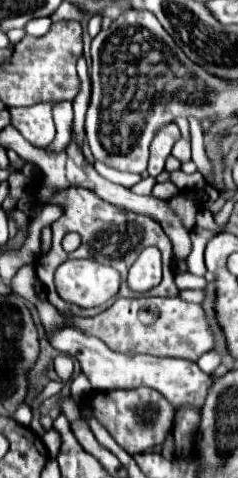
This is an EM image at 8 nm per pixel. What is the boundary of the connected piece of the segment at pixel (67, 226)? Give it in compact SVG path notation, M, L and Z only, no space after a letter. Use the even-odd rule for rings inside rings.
M70 187L65 190L57 190L51 194L51 204L63 208L63 216L57 218L53 224L51 224L51 230L53 230L53 248L51 252L47 254L40 254L37 258L37 265L35 265L35 271L37 277L47 288L47 300L59 310L59 314L71 314L71 316L95 316L99 312L99 308L89 308L89 310L83 310L83 308L77 308L77 306L71 306L63 300L59 300L57 292L55 292L55 284L53 284L53 274L55 270L59 268L61 262L65 260L71 260L71 258L93 258L93 260L99 260L99 262L105 262L113 268L119 270L121 278L127 278L127 270L131 268L131 264L135 262L137 254L141 254L143 248L147 246L157 246L163 254L163 282L149 290L147 296L177 296L177 288L175 288L175 282L173 282L173 268L171 268L171 260L173 260L173 250L171 250L171 240L169 236L163 232L161 224L155 222L153 218L149 216L143 216L143 214L133 214L133 212L127 212L127 210L121 210L105 200L101 200L95 192L91 190L85 190L82 187ZM67 232L77 232L81 236L81 246L75 250L75 252L65 252L61 248L61 240Z

